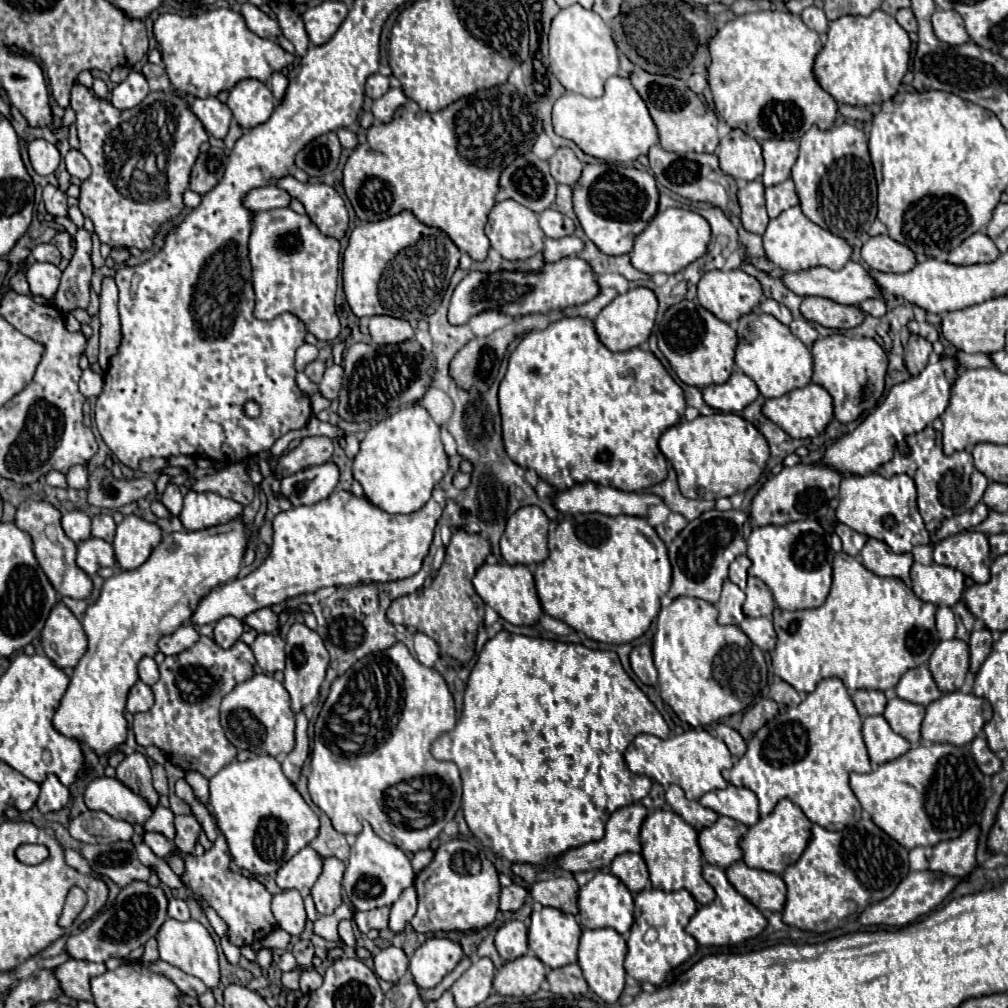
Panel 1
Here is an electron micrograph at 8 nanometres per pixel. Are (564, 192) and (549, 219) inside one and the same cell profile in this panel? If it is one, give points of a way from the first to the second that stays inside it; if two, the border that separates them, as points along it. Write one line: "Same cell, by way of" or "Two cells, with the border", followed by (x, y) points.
Two cells, with the border (554, 207), (555, 209), (557, 209), (558, 212), (560, 212), (560, 214), (564, 214), (564, 216), (568, 216), (568, 218), (571, 218), (574, 221)

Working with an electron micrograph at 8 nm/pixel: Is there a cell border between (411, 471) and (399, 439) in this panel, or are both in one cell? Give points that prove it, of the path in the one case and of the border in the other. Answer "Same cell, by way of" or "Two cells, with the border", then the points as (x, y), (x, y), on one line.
Same cell, by way of (407, 455)

